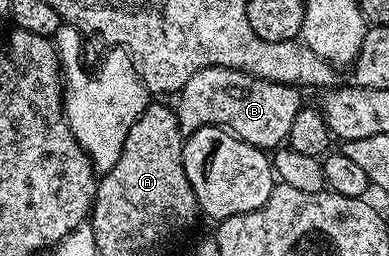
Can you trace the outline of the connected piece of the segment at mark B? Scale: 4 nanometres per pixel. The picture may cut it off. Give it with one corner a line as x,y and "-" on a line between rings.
211,66
191,74
176,97
175,111
182,133
203,126
224,126
243,142
262,150
280,149
288,141
289,131
303,107
302,93
292,84
280,84
258,76
248,76
237,68

